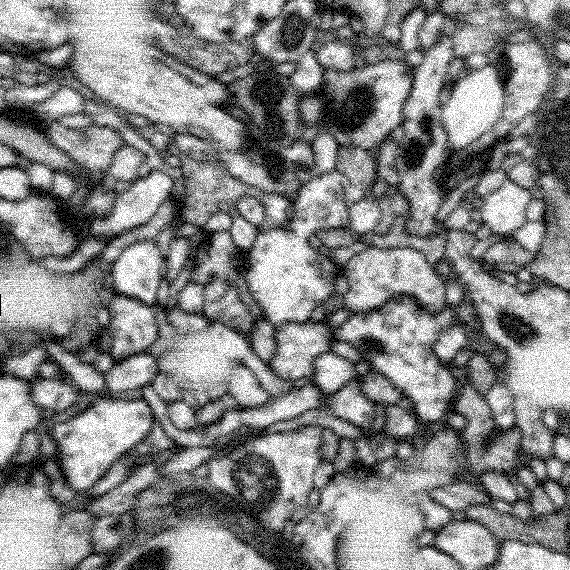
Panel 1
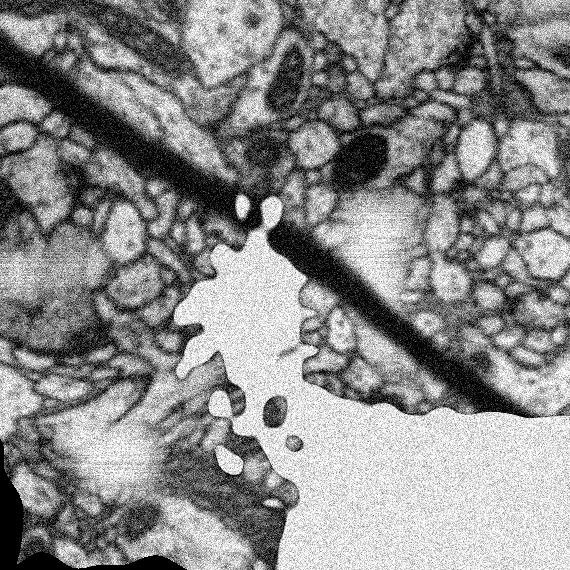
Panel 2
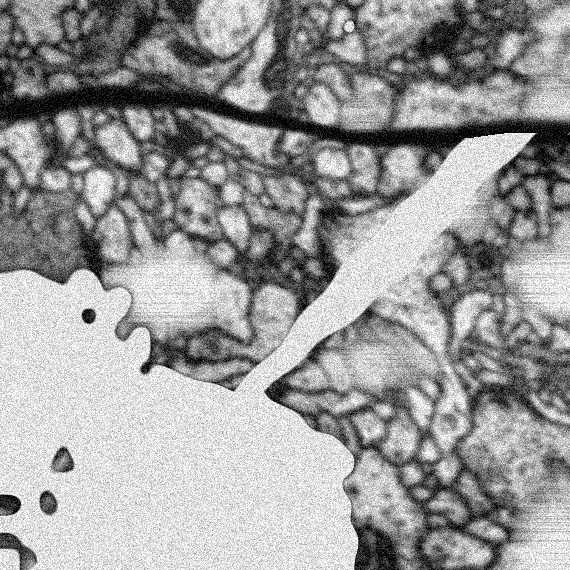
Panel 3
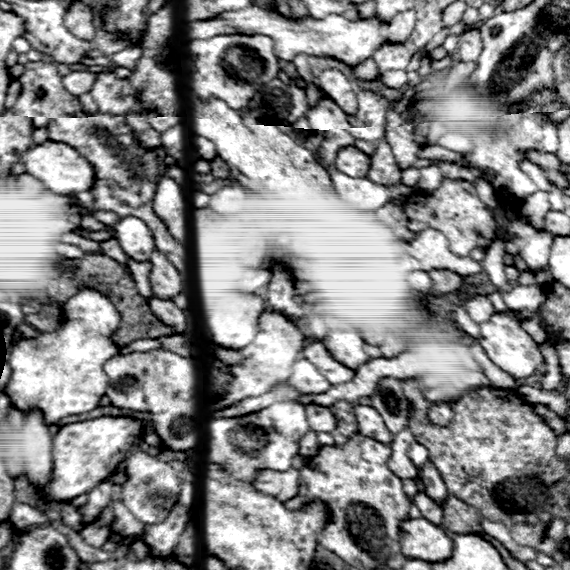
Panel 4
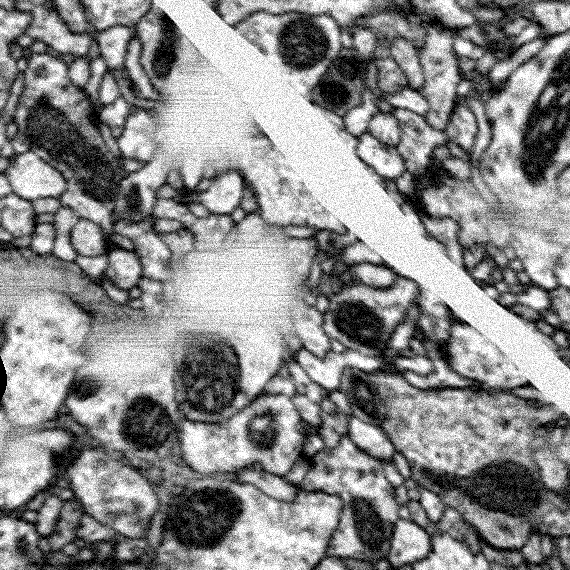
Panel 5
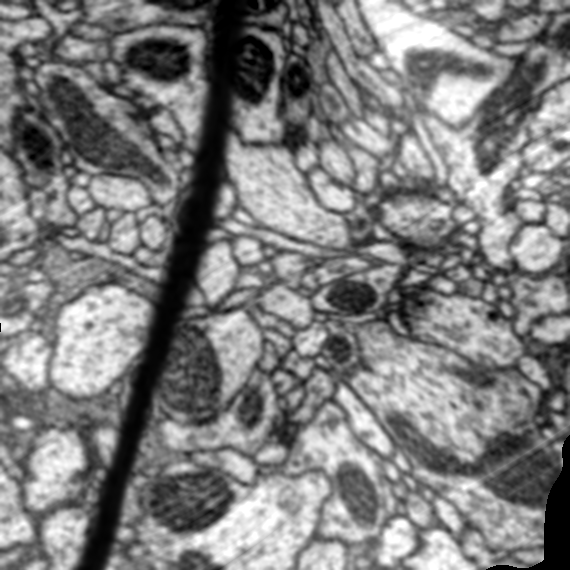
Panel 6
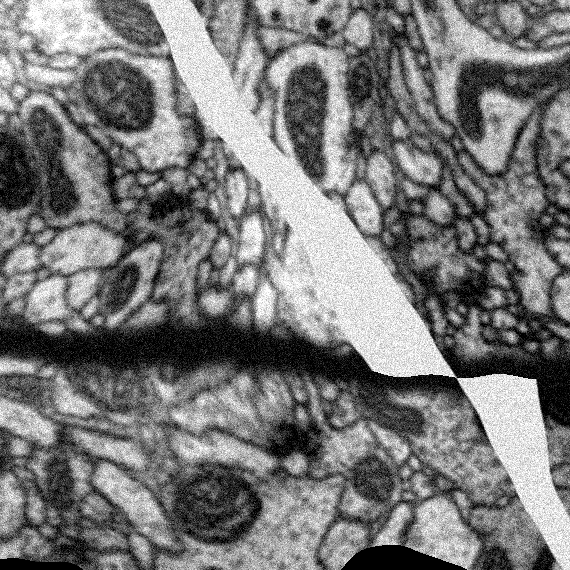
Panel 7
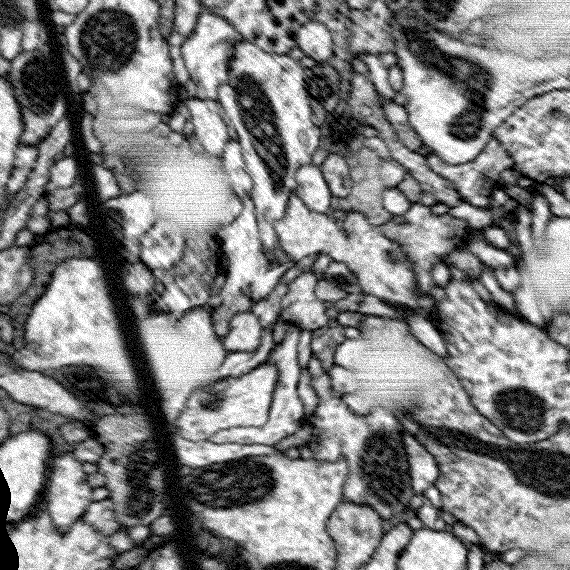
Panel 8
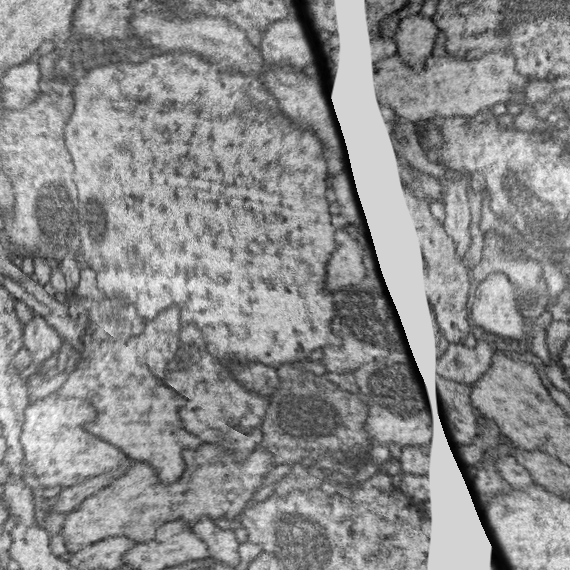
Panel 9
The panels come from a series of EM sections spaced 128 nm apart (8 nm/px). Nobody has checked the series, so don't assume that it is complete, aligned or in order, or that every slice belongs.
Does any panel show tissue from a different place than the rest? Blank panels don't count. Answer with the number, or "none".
9

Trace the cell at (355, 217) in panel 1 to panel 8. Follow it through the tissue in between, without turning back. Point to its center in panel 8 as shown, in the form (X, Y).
(312, 187)

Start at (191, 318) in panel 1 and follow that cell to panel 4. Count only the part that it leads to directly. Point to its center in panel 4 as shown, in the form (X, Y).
(252, 279)

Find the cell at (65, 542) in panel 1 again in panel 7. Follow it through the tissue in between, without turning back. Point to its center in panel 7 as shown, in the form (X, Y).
(100, 509)

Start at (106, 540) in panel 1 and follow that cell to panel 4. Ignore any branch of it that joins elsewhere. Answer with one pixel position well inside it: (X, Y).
(152, 489)

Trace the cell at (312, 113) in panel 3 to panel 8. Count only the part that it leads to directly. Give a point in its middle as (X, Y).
(393, 177)

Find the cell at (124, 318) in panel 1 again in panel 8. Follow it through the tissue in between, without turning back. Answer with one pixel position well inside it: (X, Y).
(164, 243)

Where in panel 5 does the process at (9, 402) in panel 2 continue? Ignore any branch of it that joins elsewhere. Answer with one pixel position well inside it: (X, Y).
(44, 345)

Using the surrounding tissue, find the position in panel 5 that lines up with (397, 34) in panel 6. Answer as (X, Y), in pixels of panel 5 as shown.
(478, 19)

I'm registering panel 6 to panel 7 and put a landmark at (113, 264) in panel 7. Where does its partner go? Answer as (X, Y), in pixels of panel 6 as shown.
(173, 207)

